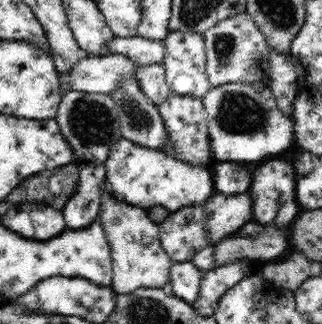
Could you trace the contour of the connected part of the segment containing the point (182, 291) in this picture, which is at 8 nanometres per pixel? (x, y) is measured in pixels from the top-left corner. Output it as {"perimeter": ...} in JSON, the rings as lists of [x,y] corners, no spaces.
{"perimeter":[[[192,261],[174,262],[169,270],[169,283],[175,296],[193,305],[199,297],[203,271]]]}

